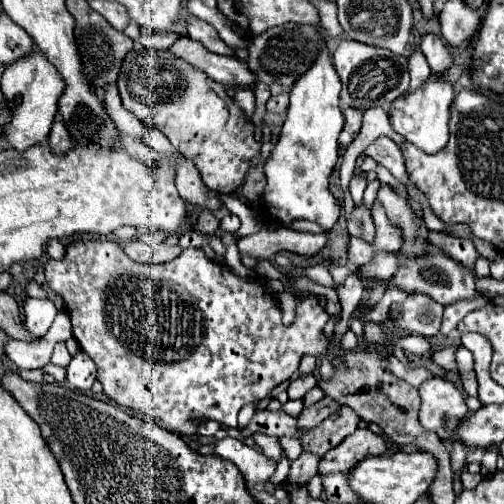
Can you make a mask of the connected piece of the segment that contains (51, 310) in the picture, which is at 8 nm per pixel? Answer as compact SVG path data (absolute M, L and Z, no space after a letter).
M28 298L24 304L24 328L34 338L42 338L50 330L56 314L58 310L50 300Z

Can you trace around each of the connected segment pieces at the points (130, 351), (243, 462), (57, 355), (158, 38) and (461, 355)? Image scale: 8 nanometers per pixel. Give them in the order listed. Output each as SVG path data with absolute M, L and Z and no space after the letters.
M96 240L96 242L72 242L66 248L66 258L64 260L50 260L46 264L46 282L48 286L58 292L66 304L68 316L72 320L72 328L74 328L74 338L80 344L80 350L84 354L88 354L96 368L98 368L98 380L104 386L104 392L118 402L124 408L132 408L144 416L148 416L150 420L154 420L156 424L178 432L182 436L194 436L196 430L200 428L200 424L208 418L232 426L238 426L238 412L242 406L252 404L252 402L260 402L264 400L276 386L280 386L284 380L290 380L294 376L294 372L298 370L298 364L302 360L302 356L310 354L310 356L324 356L332 344L332 340L328 336L324 336L324 324L328 322L328 312L326 306L320 302L320 298L314 292L302 292L296 298L296 318L292 322L292 326L284 326L282 324L282 308L276 300L276 296L270 294L268 282L262 278L240 278L236 276L228 266L224 264L216 264L214 260L206 260L206 254L202 254L198 248L188 248L184 250L178 258L166 262L166 264L156 264L156 266L146 266L146 264L138 264L134 260L130 260L124 250L120 248L120 244L112 242L112 240Z
M226 436L224 440L216 442L216 454L232 460L238 466L238 470L242 472L248 486L266 484L267 491L274 492L275 487L269 479L276 470L276 462L272 458L268 458L264 452L246 446L238 438Z
M56 344L54 354L52 354L52 364L54 364L54 366L62 366L62 368L66 368L66 366L70 364L70 360L72 360L72 356L68 354L66 346L64 346L64 344Z
M166 32L166 34L150 34L150 36L142 36L140 44L148 50L168 50L170 44L178 38L178 34L174 32Z
M460 346L456 350L456 366L458 366L458 374L468 374L474 372L474 356L470 350L466 350L464 346Z

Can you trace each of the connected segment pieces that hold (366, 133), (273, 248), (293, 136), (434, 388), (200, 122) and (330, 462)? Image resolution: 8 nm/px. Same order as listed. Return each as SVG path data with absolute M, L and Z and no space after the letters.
M376 106L376 108L370 108L364 112L364 124L362 124L362 130L360 134L356 136L356 140L346 148L344 152L344 158L342 158L342 164L340 164L340 186L344 192L348 192L350 188L350 180L354 176L354 170L356 170L356 158L380 136L390 136L399 147L402 147L406 139L403 136L398 136L392 128L390 128L390 120L386 116L386 112Z
M262 228L256 234L240 238L237 247L240 254L268 260L270 256L282 250L312 256L324 244L326 244L326 234L306 234L288 228Z
M322 38L322 46L316 56L316 62L294 82L290 90L290 106L288 106L286 122L280 132L280 140L264 164L264 174L268 180L262 194L262 200L266 206L264 210L268 216L284 224L292 220L310 220L320 224L326 232L329 232L340 216L340 204L328 190L328 176L334 170L338 160L338 134L344 128L344 114L340 110L340 90L342 86L332 64L332 56L328 52L328 42L326 38Z
M430 378L420 384L420 424L426 430L436 432L442 440L446 438L446 432L452 432L460 418L468 414L466 402L458 388L452 382L446 382L444 378Z
M140 48L124 58L118 90L124 108L142 124L160 130L178 152L190 158L208 188L230 194L242 184L250 160L260 152L260 144L254 140L254 128L246 124L246 116L232 112L232 104L228 106L226 90L220 86L218 94L216 84L204 72L176 60L170 52L148 52Z
M358 428L350 436L346 436L336 448L326 452L320 460L318 472L320 474L330 474L330 472L348 472L354 468L362 458L368 454L384 454L386 452L386 442L382 436L374 434L368 428Z

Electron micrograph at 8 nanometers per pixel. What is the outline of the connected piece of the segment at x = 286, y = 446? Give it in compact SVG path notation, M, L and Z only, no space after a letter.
M282 436L279 438L279 442L290 461L295 460L302 453L302 446L300 445L299 440Z

